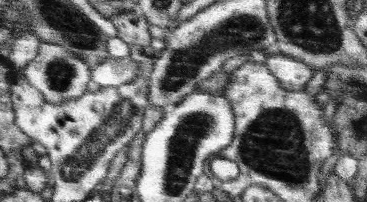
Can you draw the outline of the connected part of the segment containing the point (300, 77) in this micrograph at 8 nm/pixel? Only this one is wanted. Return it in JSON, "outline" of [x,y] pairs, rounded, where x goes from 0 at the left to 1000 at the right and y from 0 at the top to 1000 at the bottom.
{"outline":[[[757,248],[741,252],[738,277],[725,287],[722,317],[757,381],[771,436],[796,450],[831,446],[826,426],[847,396],[856,351],[856,332]]]}

